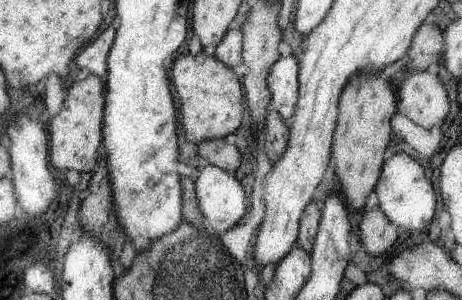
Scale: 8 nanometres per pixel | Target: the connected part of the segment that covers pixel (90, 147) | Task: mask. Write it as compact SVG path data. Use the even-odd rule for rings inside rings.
M91 73L84 80L73 80L69 84L61 110L50 114L50 161L56 170L94 172L98 148L104 142L104 102L107 102L104 100L104 84L98 76Z

